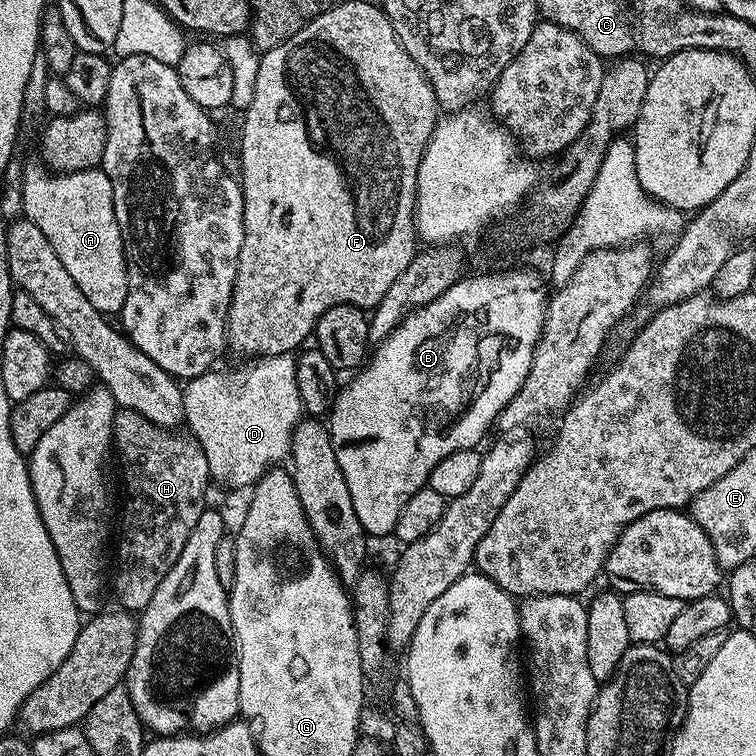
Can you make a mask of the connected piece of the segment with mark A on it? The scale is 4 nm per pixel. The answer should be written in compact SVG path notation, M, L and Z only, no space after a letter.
M25 163L23 215L46 234L46 242L54 246L62 266L70 278L90 298L90 306L105 314L118 314L126 302L128 263L124 257L124 239L114 214L114 190L100 168L81 172L50 174L43 163Z

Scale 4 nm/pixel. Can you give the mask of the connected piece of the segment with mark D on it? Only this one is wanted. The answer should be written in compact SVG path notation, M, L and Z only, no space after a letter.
M293 355L255 357L247 364L243 373L219 368L203 372L181 389L184 422L202 446L209 477L234 488L253 487L269 469L287 459L293 431L304 414Z

